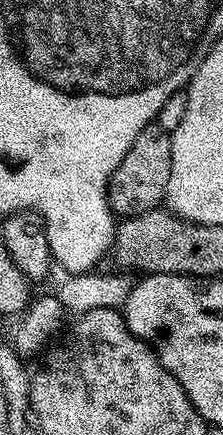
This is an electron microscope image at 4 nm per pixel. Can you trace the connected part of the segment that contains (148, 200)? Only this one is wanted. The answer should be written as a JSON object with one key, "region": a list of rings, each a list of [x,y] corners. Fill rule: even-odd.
{"region":[[[161,123],[143,127],[139,135],[135,135],[135,143],[131,143],[131,151],[123,155],[123,163],[115,167],[109,180],[109,205],[118,218],[143,215],[147,211],[158,208],[165,201],[167,179],[171,179],[171,143],[170,130],[164,129]]]}

